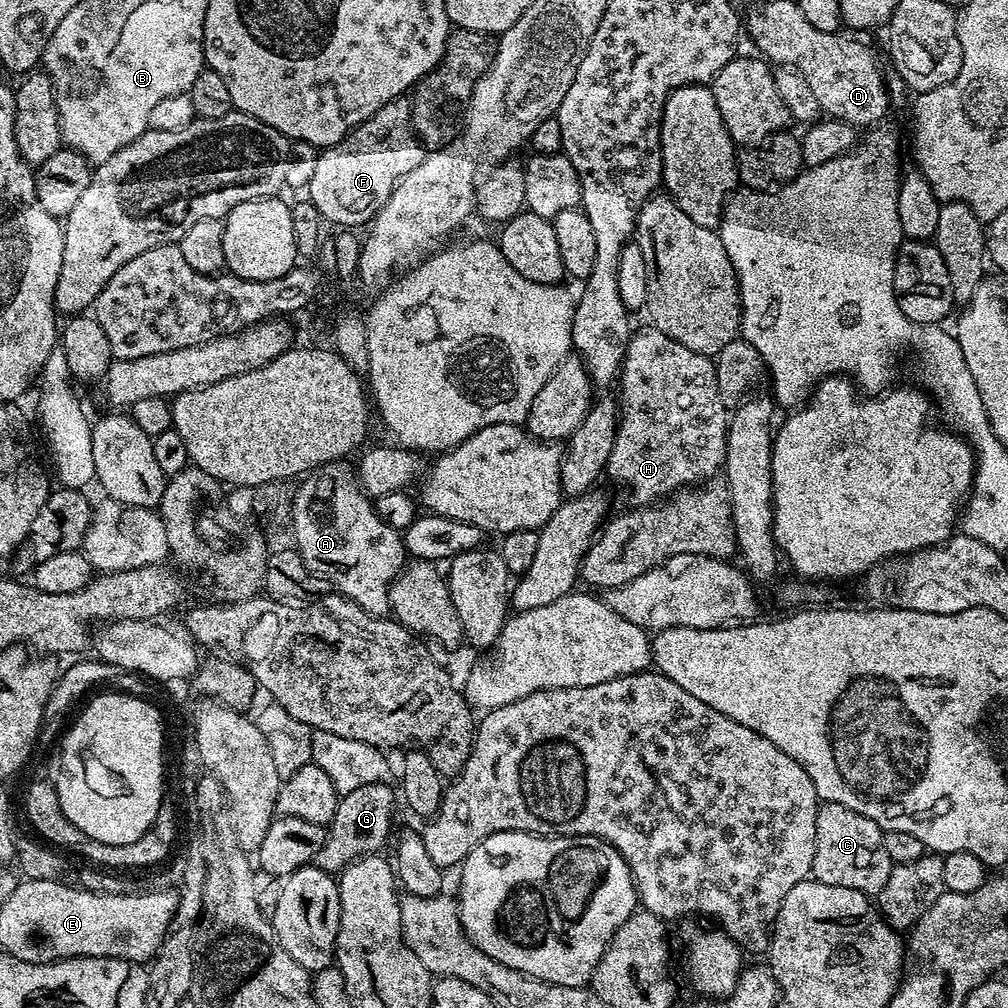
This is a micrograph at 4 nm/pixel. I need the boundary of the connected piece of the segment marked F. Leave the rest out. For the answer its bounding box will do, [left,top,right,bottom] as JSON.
[306,98,425,228]

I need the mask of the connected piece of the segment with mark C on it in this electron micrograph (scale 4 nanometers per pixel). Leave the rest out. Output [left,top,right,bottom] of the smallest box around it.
[811,803,894,894]

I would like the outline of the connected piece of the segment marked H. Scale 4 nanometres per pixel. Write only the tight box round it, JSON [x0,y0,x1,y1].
[606,326,730,506]

